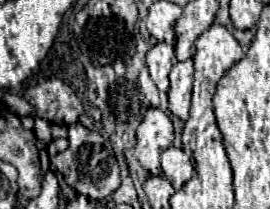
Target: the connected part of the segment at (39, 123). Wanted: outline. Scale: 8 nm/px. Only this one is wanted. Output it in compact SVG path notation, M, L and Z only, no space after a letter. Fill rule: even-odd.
M36 118L34 134L38 136L38 140L42 140L42 142L46 142L46 144L52 140L52 136L50 136L50 124L44 122L44 120L40 120L40 118Z

